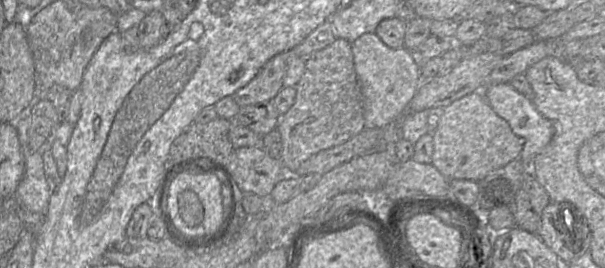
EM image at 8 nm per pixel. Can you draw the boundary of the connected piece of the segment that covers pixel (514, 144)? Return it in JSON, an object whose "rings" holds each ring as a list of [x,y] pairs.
{"rings":[[[483,91],[467,94],[444,107],[432,136],[431,163],[449,180],[479,182],[512,160],[519,159],[524,147],[524,139],[517,136],[509,123],[492,109]]]}

